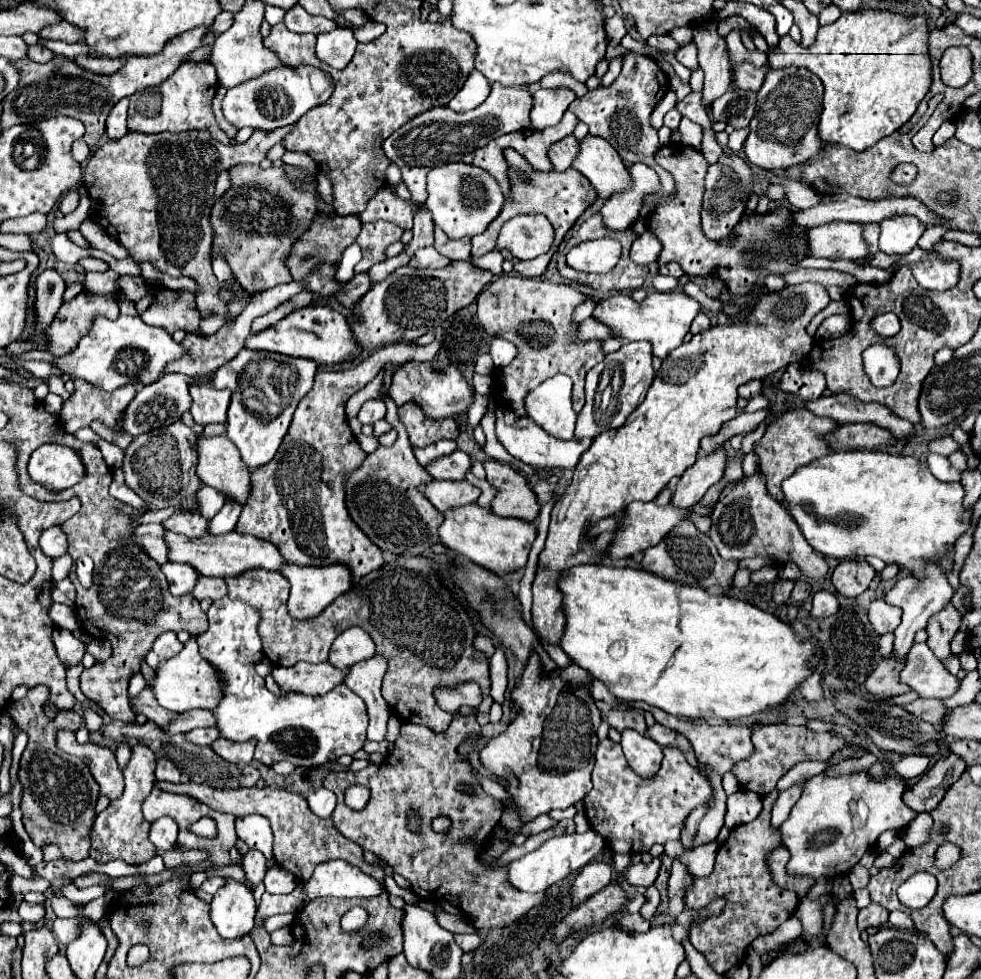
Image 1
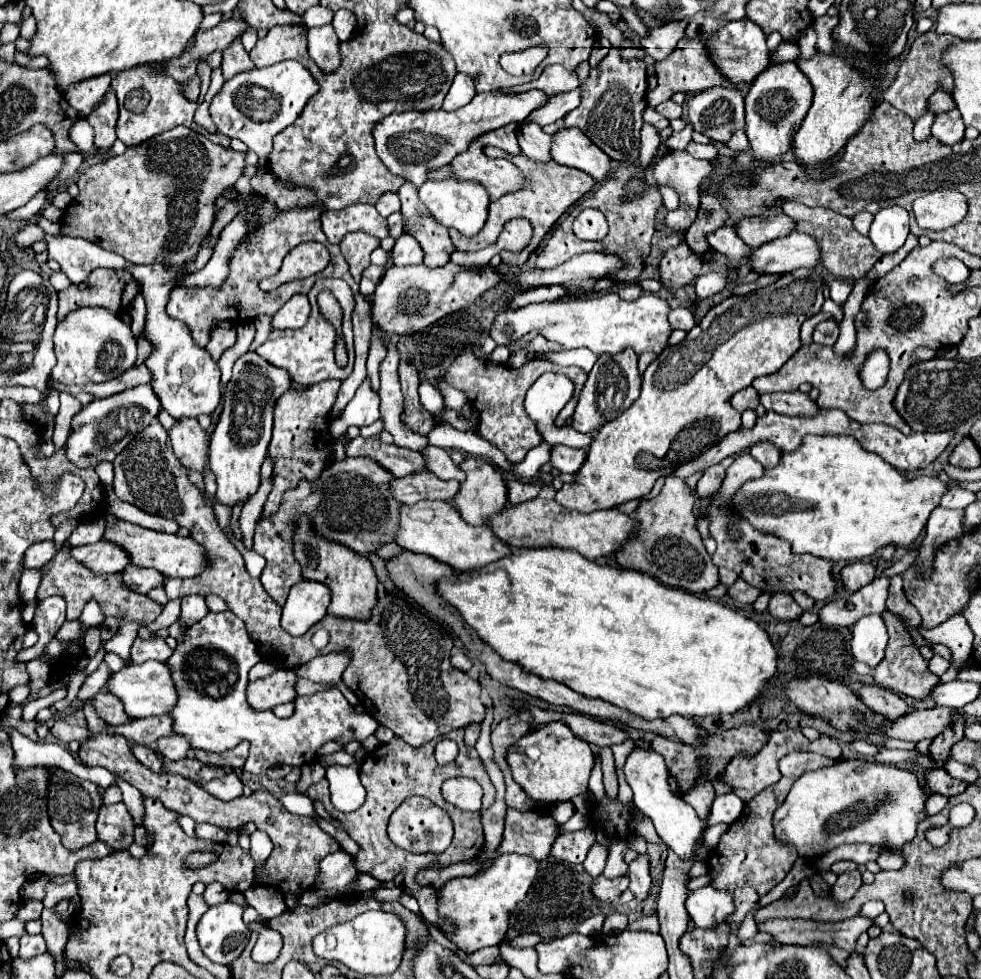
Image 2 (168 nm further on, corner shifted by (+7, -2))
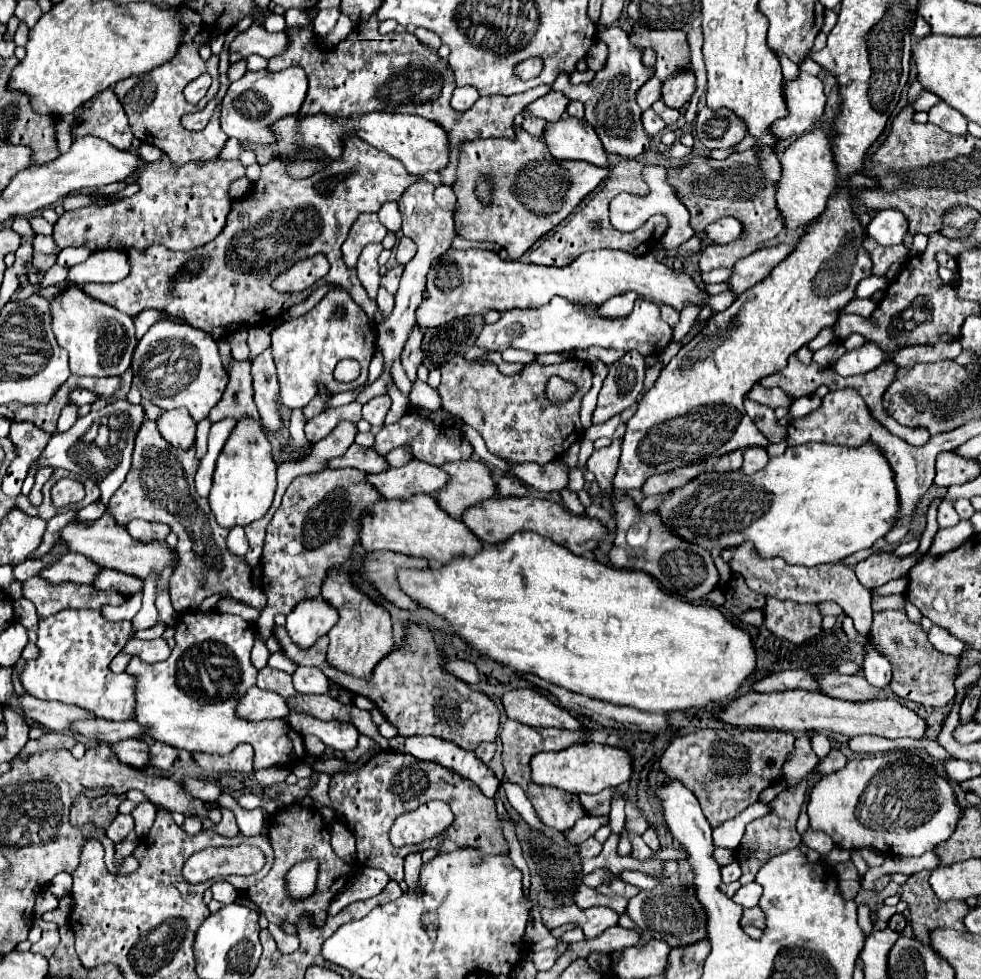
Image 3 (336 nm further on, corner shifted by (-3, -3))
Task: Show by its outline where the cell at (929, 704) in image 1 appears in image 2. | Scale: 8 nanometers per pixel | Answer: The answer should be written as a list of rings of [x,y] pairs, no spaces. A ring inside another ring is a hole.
[[[864,685],[856,693],[868,707],[872,707],[874,711],[878,711],[886,717],[902,717],[904,707],[908,707],[906,701],[900,699],[896,693],[892,693],[888,689],[882,689],[878,685]]]

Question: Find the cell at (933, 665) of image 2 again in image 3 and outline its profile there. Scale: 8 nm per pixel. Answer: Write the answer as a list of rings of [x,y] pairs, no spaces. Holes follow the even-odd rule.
[[[933,625],[927,634],[930,643],[940,652],[948,655],[961,655],[963,652],[964,644],[961,640],[958,640],[954,635],[950,634],[948,630]]]

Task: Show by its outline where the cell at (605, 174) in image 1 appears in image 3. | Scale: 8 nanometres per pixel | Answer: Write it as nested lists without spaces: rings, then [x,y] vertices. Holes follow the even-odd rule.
[[[564,116],[558,122],[550,122],[542,132],[542,140],[558,160],[572,158],[586,160],[594,166],[608,166],[606,150],[586,120]]]

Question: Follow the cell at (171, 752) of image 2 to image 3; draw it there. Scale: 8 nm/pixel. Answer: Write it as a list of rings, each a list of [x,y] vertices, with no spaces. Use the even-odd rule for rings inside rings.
[[[150,742],[150,762],[144,768],[146,774],[154,774],[148,772],[150,770],[168,770],[174,762],[176,762],[178,750],[174,750],[172,746],[162,746],[162,742]]]

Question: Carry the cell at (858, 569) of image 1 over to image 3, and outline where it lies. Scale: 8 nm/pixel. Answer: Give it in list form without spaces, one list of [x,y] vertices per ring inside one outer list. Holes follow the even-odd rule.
[[[892,552],[872,554],[864,562],[856,564],[854,570],[856,570],[856,576],[862,586],[866,586],[868,590],[876,590],[878,586],[882,586],[890,580],[906,578],[910,574],[912,566],[922,560],[922,556],[924,554],[910,554],[910,556],[900,558]]]

